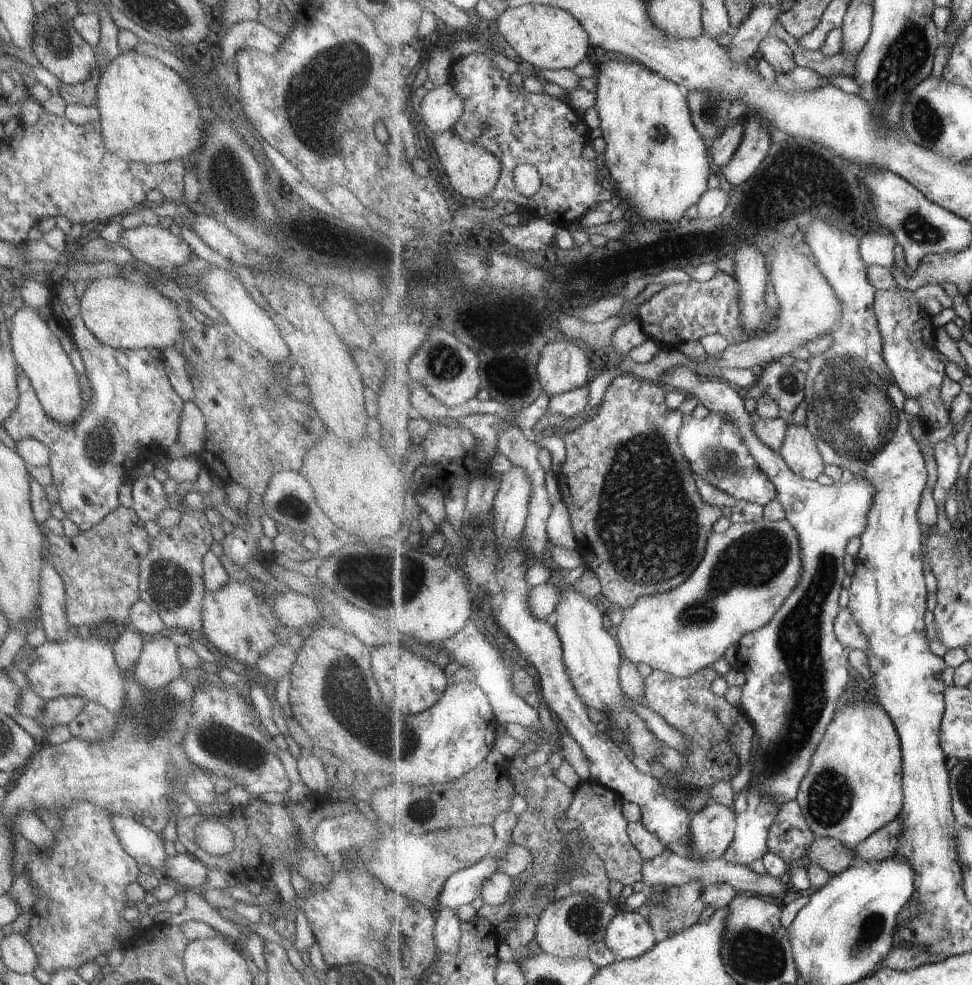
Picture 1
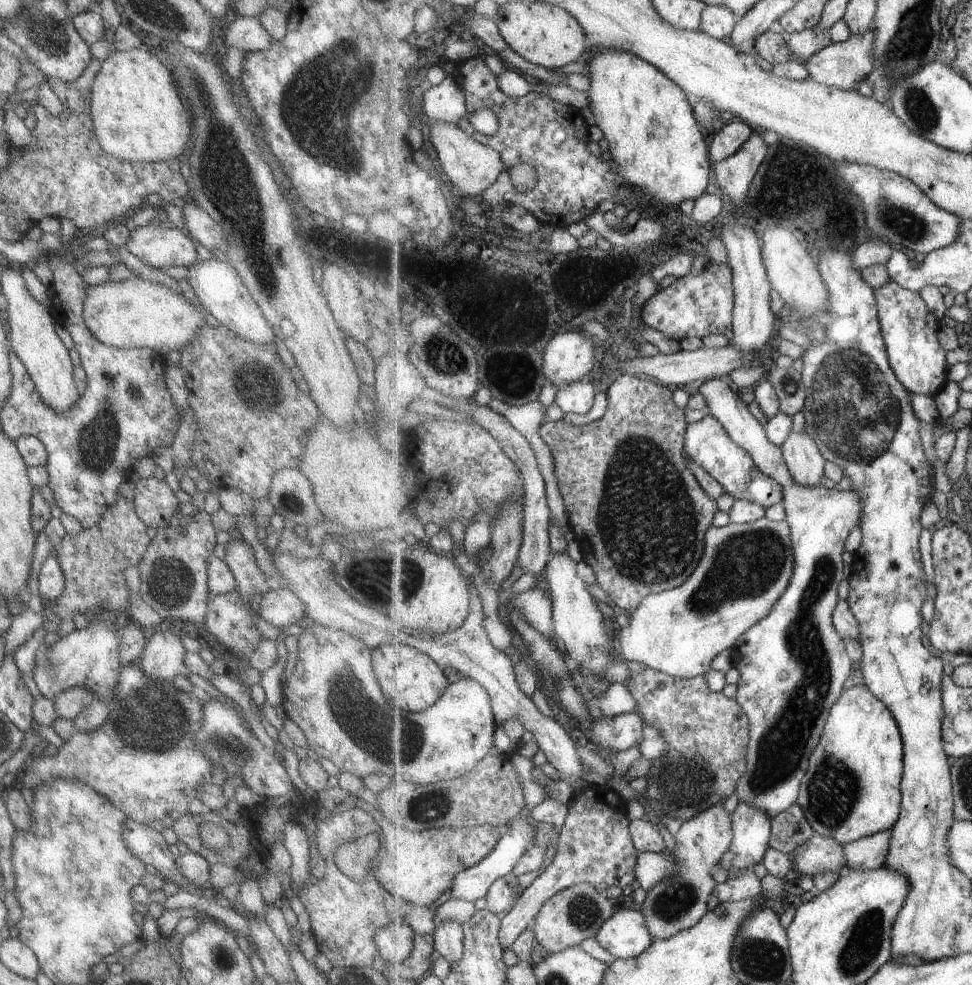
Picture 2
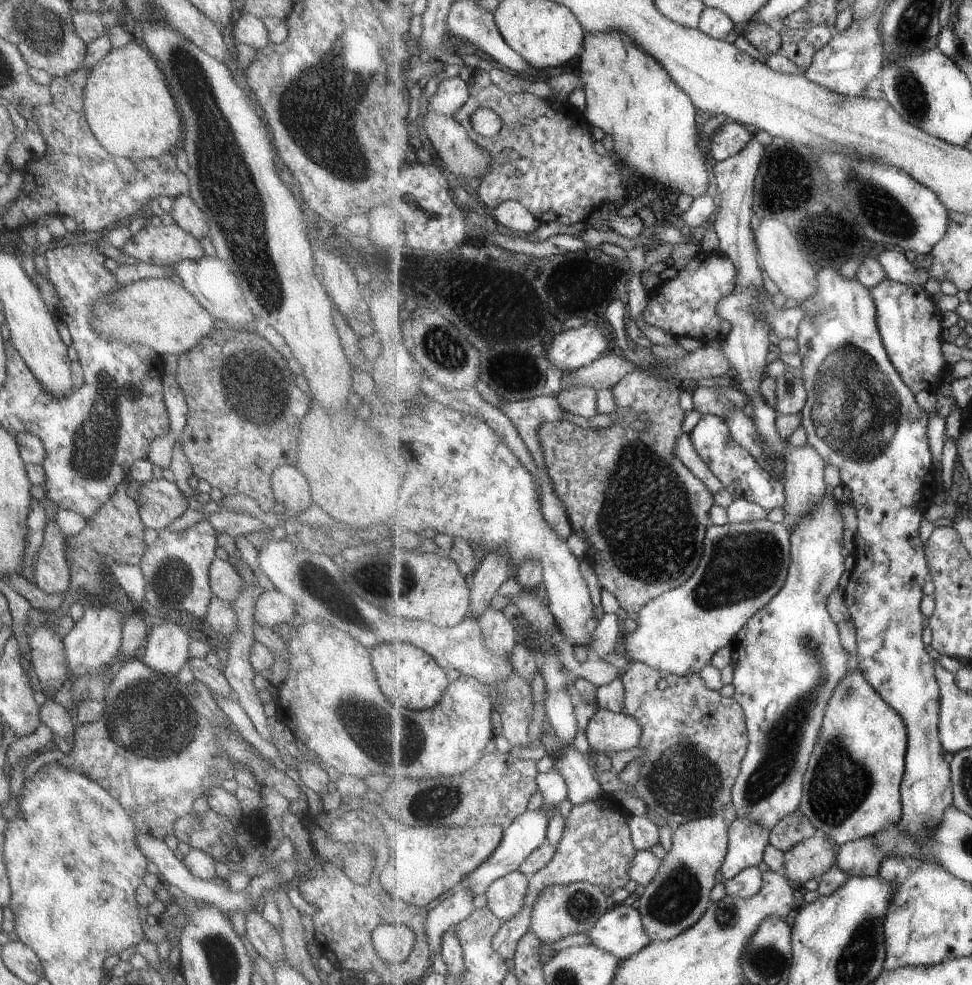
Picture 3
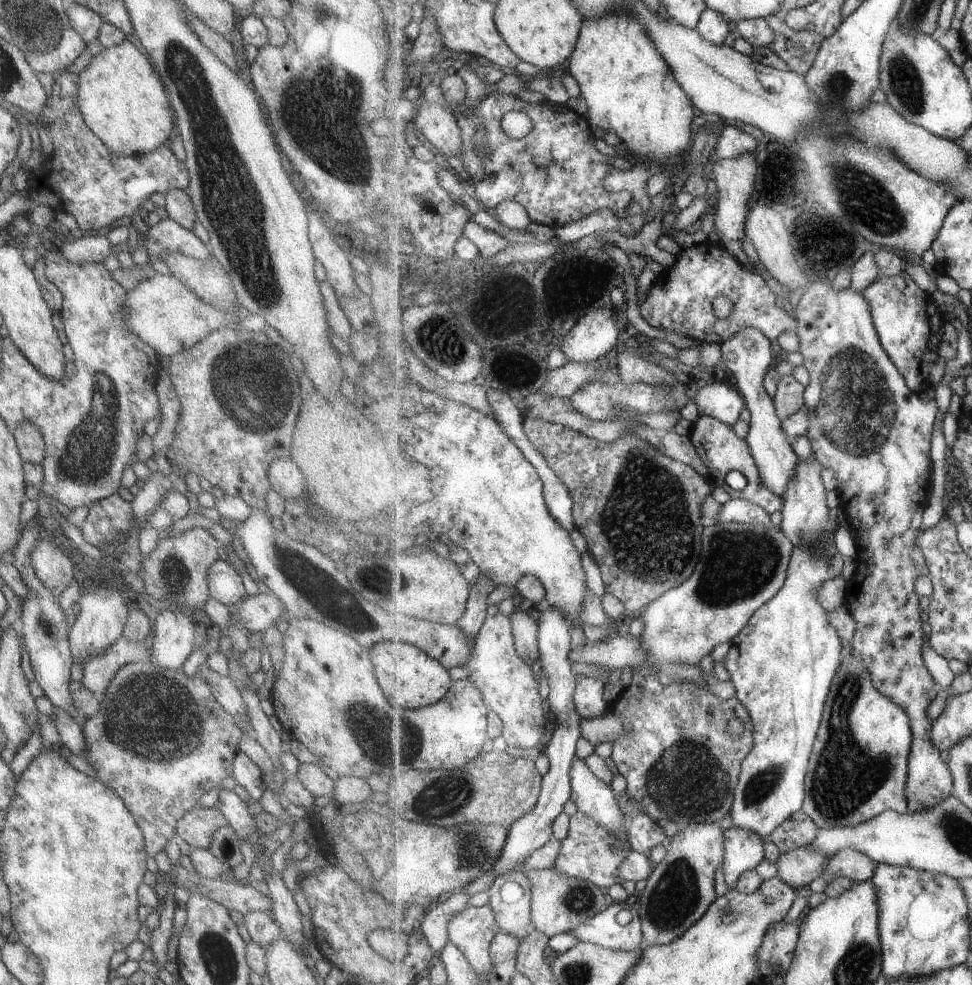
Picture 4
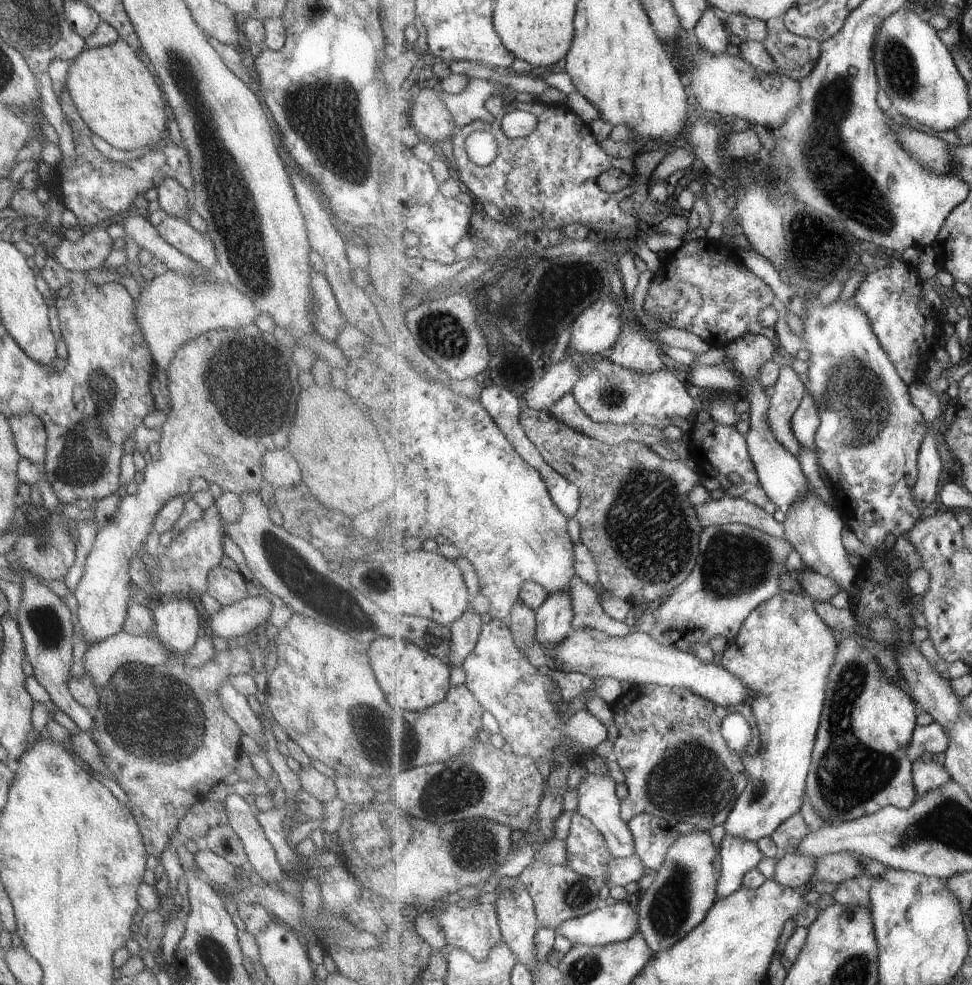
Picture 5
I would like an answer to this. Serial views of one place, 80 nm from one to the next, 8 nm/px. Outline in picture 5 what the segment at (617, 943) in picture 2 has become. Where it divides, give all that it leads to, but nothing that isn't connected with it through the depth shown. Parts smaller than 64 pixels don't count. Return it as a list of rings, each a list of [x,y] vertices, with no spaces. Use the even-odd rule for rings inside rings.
[[[626,901],[607,902],[601,908],[576,919],[569,919],[557,930],[558,934],[570,938],[574,944],[607,946],[629,940],[640,930],[640,914]]]

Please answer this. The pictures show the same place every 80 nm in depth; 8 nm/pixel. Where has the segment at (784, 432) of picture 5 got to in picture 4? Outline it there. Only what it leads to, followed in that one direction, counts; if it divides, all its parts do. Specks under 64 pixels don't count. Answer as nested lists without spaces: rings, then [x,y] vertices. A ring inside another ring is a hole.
[[[785,375],[779,381],[778,391],[774,396],[777,414],[782,422],[799,412],[806,401],[806,387],[797,382],[792,375]]]

